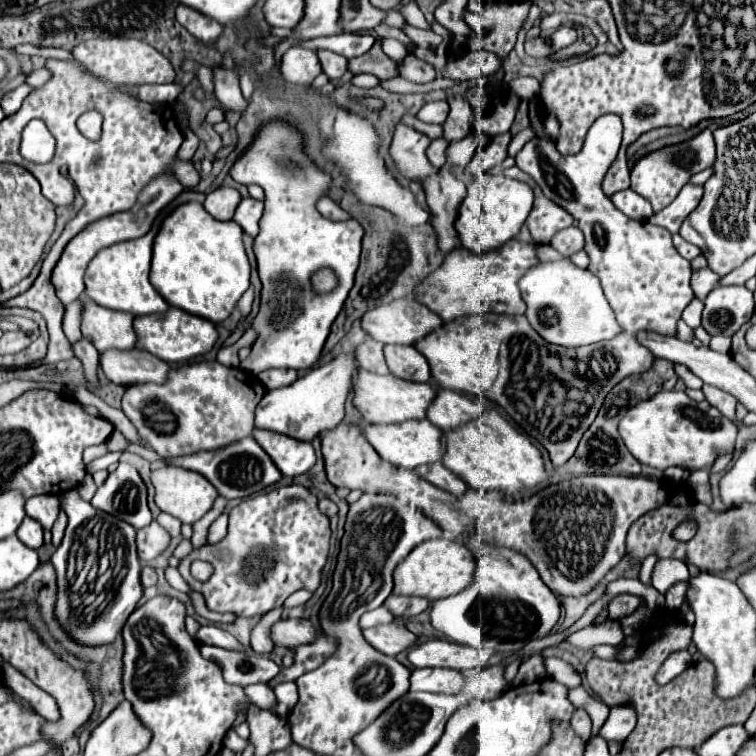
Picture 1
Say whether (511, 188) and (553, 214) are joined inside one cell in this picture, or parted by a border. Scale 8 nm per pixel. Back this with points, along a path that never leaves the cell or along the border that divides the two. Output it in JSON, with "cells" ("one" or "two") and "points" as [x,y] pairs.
{"cells":"two","points":[[506,168],[504,173],[508,177],[523,181],[533,189],[533,207],[525,225]]}

